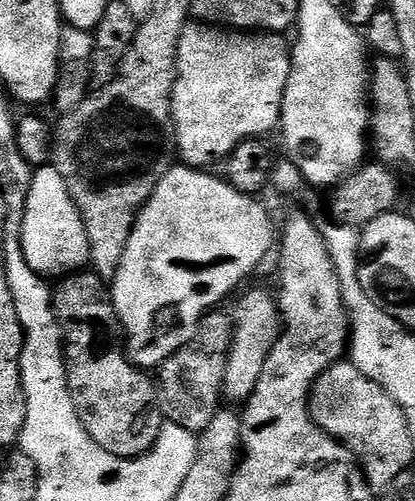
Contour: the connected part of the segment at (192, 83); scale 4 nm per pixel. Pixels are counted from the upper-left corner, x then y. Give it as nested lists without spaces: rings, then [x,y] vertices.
[[[190,22],[186,24],[183,34],[179,38],[179,50],[177,51],[177,81],[173,83],[173,131],[175,133],[175,148],[189,164],[201,168],[212,160],[220,161],[228,157],[244,140],[268,137],[268,132],[278,127],[281,123],[281,107],[283,106],[283,94],[289,81],[291,72],[291,48],[286,37],[272,32],[255,32],[252,30],[230,30],[224,26],[214,26],[204,22]]]

